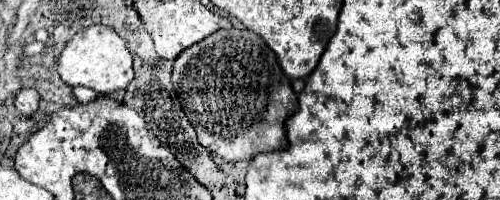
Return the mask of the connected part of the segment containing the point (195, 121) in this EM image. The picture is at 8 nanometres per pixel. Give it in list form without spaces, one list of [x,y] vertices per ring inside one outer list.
[[[222,29],[204,41],[182,51],[174,59],[172,85],[182,109],[196,129],[198,141],[216,157],[224,161],[252,161],[258,153],[284,149],[288,145],[286,123],[298,109],[298,97],[292,91],[290,79],[284,75],[274,51],[248,29]]]

